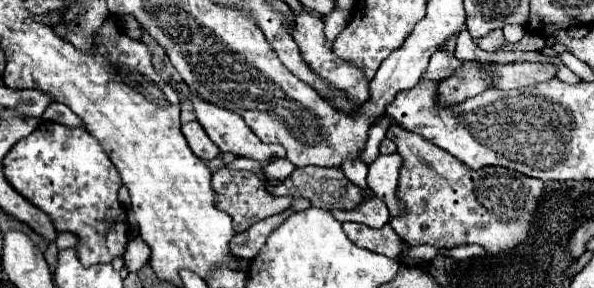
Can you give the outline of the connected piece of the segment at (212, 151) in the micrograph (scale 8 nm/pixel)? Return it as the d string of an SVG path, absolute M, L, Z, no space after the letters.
M198 121L182 125L182 133L184 133L184 137L186 137L186 141L188 141L188 145L196 157L200 157L204 161L218 157L220 149L210 141L210 137L206 135L206 131L202 129L202 125Z

